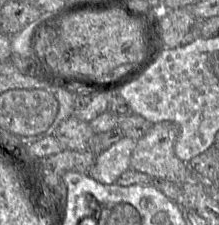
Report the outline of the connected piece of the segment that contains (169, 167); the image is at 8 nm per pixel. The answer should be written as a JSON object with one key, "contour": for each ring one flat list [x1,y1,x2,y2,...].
{"contour":[[172,122,152,124,148,132,136,140,130,167,154,178,183,184,194,176,189,165,174,153,178,127]]}

